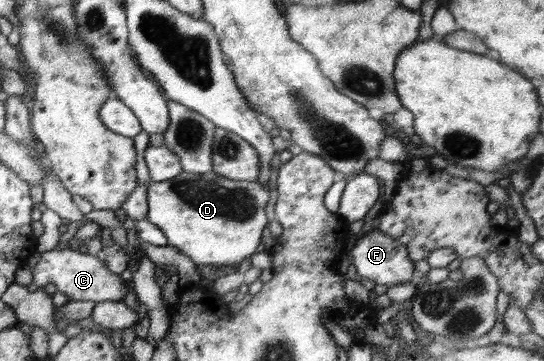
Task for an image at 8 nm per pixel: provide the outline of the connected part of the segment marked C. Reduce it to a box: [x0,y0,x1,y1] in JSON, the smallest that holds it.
[27,248,131,302]

